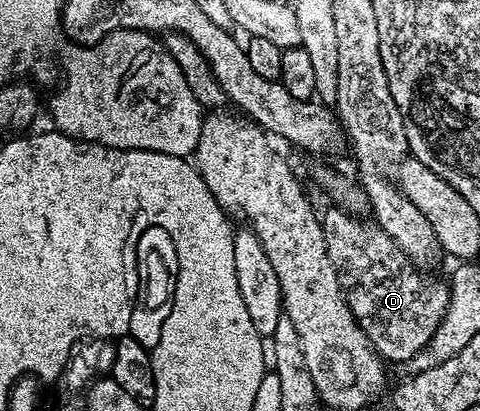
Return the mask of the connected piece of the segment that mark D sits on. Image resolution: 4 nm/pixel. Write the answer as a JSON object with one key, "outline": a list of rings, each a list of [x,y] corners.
{"outline":[[[329,206],[325,216],[323,212],[323,227],[327,258],[331,258],[331,266],[335,268],[347,306],[367,334],[371,346],[386,362],[404,362],[419,354],[419,350],[423,350],[423,346],[431,342],[435,330],[439,330],[439,322],[443,322],[443,314],[447,314],[448,283],[444,279],[432,280],[431,277],[425,276],[429,274],[418,268],[416,264],[412,264],[407,254],[403,254],[403,250],[399,250],[399,246],[395,246],[395,242],[391,242],[391,238],[387,238],[387,234],[383,234],[383,230],[378,228],[376,223],[360,215],[353,215],[342,208]]]}

